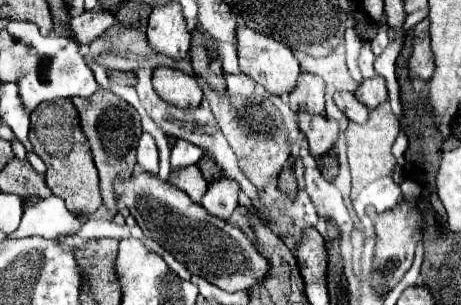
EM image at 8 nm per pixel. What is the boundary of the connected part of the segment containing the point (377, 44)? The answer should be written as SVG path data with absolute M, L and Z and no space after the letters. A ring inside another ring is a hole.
M380 28L380 30L378 30L378 34L376 34L376 36L372 38L372 42L370 42L370 44L372 44L372 52L378 56L378 54L388 46L388 42L390 42L388 32L386 32L384 28Z

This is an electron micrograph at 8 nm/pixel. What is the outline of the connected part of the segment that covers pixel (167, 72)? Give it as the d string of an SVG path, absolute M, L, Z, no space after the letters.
M162 66L154 70L154 90L164 102L178 104L178 108L196 108L202 102L198 80L174 68Z

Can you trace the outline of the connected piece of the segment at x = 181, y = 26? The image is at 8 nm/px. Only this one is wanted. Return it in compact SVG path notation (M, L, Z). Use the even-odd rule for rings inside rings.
M166 4L154 8L148 20L148 42L158 54L166 54L172 60L182 60L190 50L190 32L178 4Z

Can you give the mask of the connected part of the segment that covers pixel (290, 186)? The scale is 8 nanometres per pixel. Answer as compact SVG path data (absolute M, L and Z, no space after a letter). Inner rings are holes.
M288 160L278 176L278 188L280 192L288 194L288 196L294 196L298 192L298 186L296 186L296 178L294 178L294 168L292 168L292 160Z

